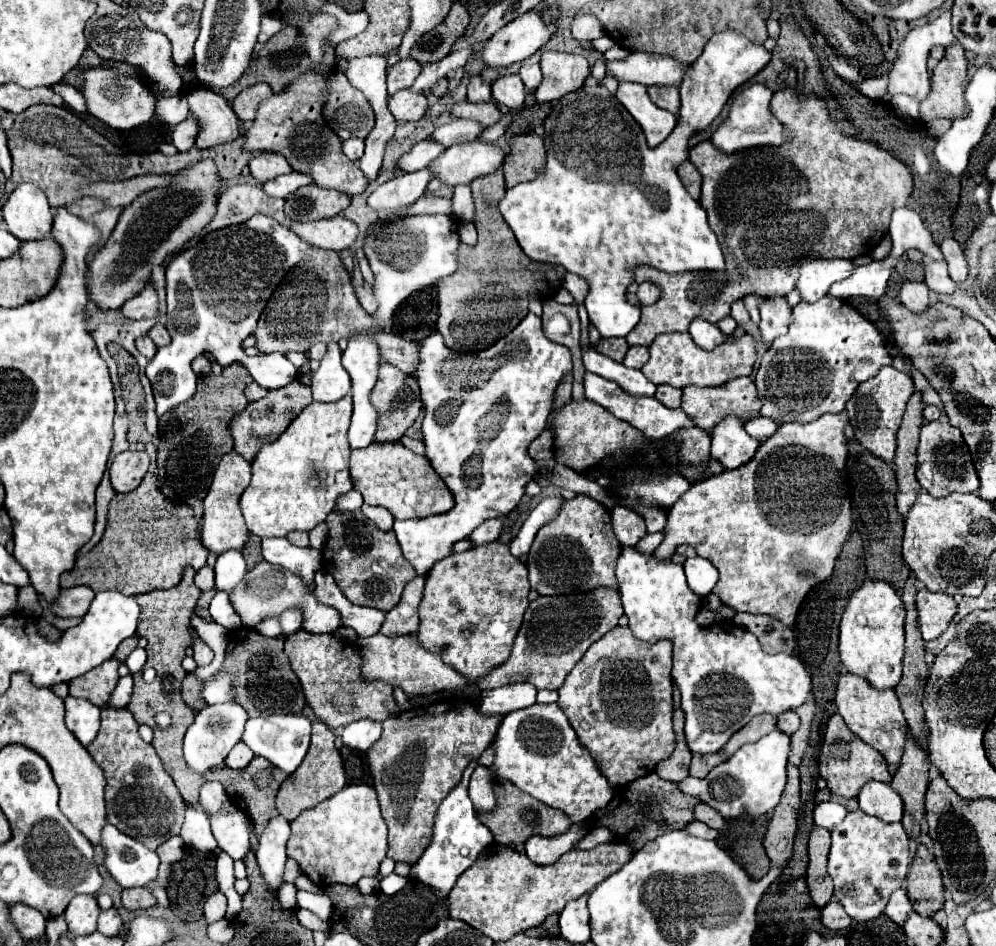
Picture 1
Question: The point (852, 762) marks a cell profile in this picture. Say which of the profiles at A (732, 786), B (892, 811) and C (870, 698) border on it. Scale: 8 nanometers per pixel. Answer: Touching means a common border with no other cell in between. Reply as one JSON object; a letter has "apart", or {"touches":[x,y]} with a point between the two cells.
{"A":"apart","B":{"touches":[869,782]},"C":{"touches":[865,742]}}

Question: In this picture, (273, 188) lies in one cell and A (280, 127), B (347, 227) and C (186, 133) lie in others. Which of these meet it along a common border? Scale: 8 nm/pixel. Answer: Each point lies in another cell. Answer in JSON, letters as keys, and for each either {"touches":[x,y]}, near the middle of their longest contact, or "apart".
{"A":{"touches":[305,173]},"B":"apart","C":"apart"}

